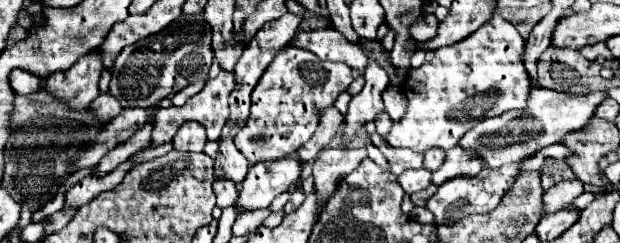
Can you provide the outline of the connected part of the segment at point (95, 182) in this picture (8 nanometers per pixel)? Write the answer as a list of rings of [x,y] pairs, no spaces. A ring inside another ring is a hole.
[[[127,159],[125,163],[121,163],[119,167],[115,167],[109,175],[101,177],[101,179],[93,179],[93,177],[85,177],[81,183],[77,183],[75,187],[71,187],[67,191],[67,197],[65,197],[65,205],[67,203],[75,203],[75,205],[85,205],[89,203],[97,193],[101,191],[107,191],[111,187],[117,187],[121,181],[123,181],[123,175],[127,171],[131,171],[135,167],[135,161],[133,159]]]

